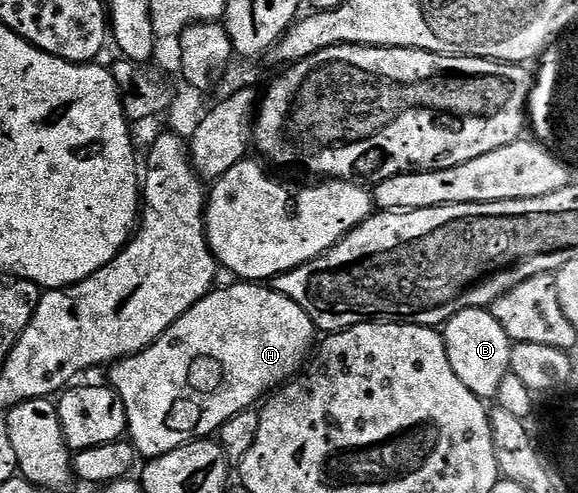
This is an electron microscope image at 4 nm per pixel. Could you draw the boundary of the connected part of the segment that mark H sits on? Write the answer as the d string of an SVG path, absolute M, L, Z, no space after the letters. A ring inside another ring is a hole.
M234 284L229 286L228 289L219 287L208 293L192 309L185 311L185 315L181 315L181 319L177 319L177 323L173 323L173 327L169 327L169 331L165 331L165 335L161 335L152 345L145 347L145 351L135 353L131 357L123 357L110 366L111 381L109 380L109 385L110 388L118 393L119 398L123 400L123 406L127 412L129 440L135 446L136 454L140 458L159 457L163 453L173 451L177 447L188 445L190 441L207 439L212 435L218 434L220 427L229 419L233 419L233 415L237 415L241 411L252 408L256 403L262 402L268 394L290 381L292 377L296 376L304 368L305 362L308 360L309 354L317 341L317 330L315 324L309 319L309 315L305 315L305 311L301 311L301 307L297 307L297 303L293 303L293 299L281 295L275 288L268 287L266 284Z

